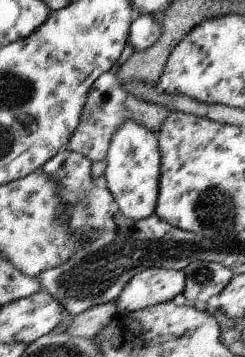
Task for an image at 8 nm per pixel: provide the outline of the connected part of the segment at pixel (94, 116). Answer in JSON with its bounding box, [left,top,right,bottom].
[66,70,176,162]

